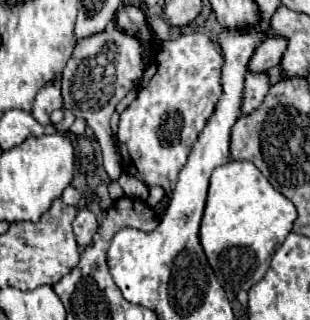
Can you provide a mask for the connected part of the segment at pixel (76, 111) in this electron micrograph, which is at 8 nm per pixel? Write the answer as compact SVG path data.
M110 25L100 33L80 39L62 71L64 109L68 109L76 119L84 119L86 125L94 131L96 141L102 147L104 169L110 181L116 181L122 173L120 153L116 151L116 141L110 129L110 117L118 101L134 87L134 81L142 75L140 53L142 53L142 47L138 39L126 35L116 25Z

